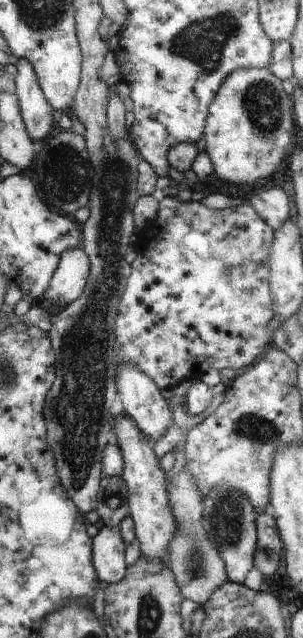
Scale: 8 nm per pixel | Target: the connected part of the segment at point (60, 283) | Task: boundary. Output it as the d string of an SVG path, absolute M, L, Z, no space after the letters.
M82 246L68 249L59 257L57 269L43 296L55 305L69 305L81 295L89 276L90 261Z

